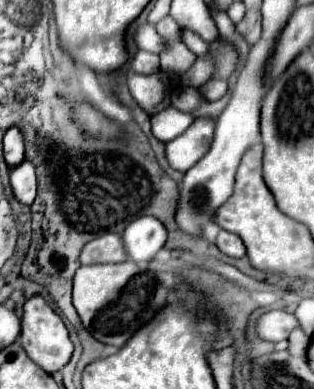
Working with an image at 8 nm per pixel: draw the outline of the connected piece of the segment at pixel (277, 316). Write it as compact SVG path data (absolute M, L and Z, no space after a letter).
M270 310L256 320L256 334L262 340L268 342L280 342L290 336L290 332L298 326L298 320L294 314L288 314L284 310Z

